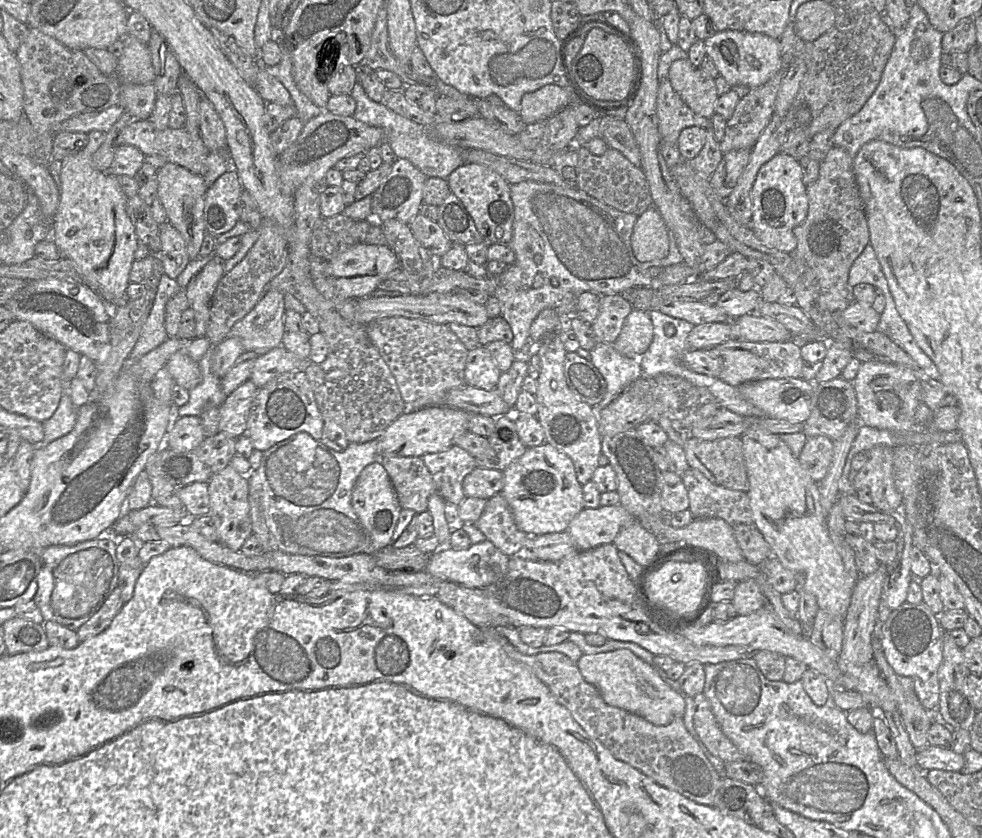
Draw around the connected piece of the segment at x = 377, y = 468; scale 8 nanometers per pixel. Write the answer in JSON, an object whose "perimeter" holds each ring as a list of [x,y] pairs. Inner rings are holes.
{"perimeter":[[[380,461],[367,465],[361,471],[352,490],[351,505],[360,522],[372,537],[372,550],[389,546],[402,508],[389,475]]]}

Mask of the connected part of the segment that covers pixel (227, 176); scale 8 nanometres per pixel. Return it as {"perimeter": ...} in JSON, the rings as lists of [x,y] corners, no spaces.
{"perimeter":[[[236,171],[222,174],[209,186],[203,211],[207,234],[223,234],[240,221],[240,199],[243,191]]]}

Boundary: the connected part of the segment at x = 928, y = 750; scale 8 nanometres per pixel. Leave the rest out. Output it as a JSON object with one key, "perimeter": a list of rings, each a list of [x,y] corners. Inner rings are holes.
{"perimeter":[[[927,745],[916,752],[917,767],[923,772],[931,769],[961,772],[965,764],[964,755],[955,753],[951,748],[941,748]]]}

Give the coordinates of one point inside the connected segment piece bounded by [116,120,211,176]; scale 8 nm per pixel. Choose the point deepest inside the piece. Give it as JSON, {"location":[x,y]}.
{"location":[187,149]}

